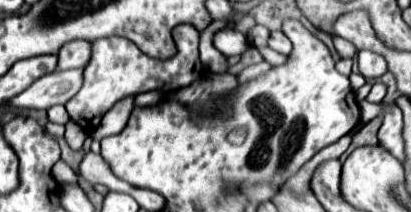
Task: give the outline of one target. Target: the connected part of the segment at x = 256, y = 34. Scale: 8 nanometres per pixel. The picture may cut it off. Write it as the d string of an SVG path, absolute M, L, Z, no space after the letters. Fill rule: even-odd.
M255 26L249 30L247 38L249 38L249 44L255 46L255 48L261 48L261 46L267 46L267 40L269 40L269 30L265 26Z

